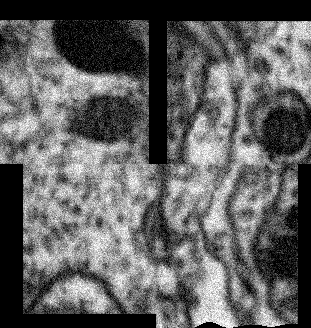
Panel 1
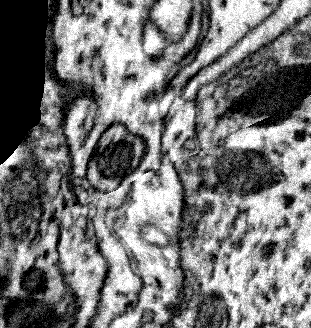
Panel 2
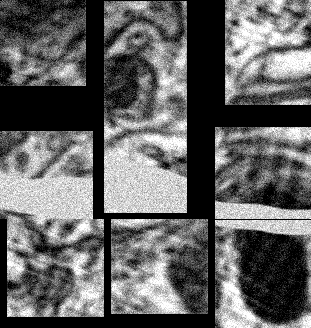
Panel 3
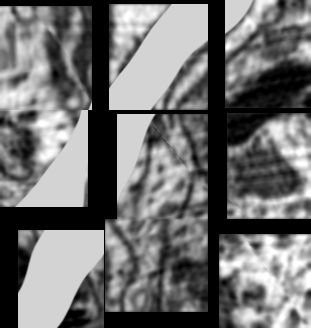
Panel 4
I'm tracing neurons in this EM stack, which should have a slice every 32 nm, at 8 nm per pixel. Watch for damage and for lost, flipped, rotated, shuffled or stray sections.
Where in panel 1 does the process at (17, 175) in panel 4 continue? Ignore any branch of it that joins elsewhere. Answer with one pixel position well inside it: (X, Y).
(282, 124)

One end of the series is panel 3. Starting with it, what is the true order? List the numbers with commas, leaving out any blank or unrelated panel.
3, 1, 2, 4

